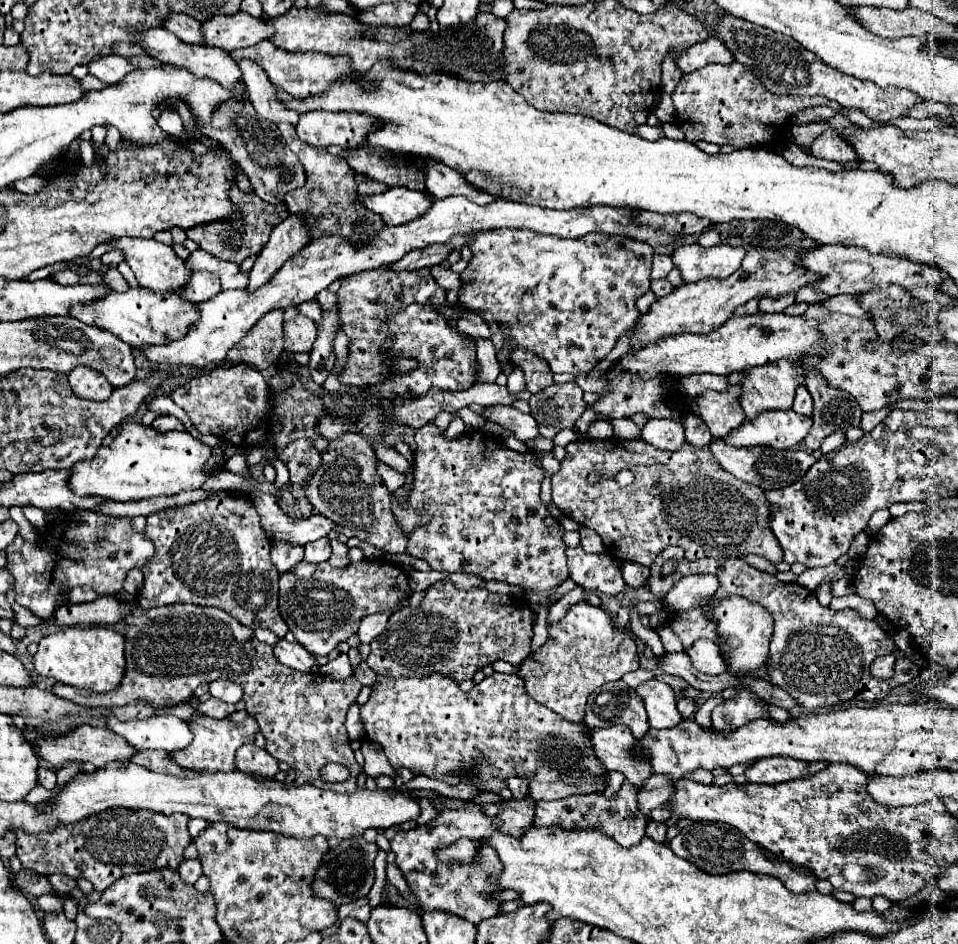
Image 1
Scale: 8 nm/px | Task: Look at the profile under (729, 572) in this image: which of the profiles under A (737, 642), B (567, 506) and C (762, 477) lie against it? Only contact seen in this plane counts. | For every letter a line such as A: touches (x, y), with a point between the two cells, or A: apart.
A: touches (765, 610)
B: touches (692, 560)
C: apart

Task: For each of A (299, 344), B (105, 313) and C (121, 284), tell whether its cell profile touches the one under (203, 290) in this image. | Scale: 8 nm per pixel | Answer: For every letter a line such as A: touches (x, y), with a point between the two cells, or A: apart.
A: apart
B: touches (184, 299)
C: apart

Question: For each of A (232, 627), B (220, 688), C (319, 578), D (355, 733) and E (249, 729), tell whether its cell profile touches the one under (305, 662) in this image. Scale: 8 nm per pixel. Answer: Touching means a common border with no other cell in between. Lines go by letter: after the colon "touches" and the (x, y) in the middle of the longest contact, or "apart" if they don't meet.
A: touches (288, 666)
B: apart
C: touches (304, 647)
D: apart
E: apart

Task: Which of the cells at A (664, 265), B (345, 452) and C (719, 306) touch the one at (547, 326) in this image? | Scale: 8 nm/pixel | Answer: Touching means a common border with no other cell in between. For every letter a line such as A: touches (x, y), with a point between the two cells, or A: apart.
A: touches (651, 267)
B: apart
C: touches (635, 321)

